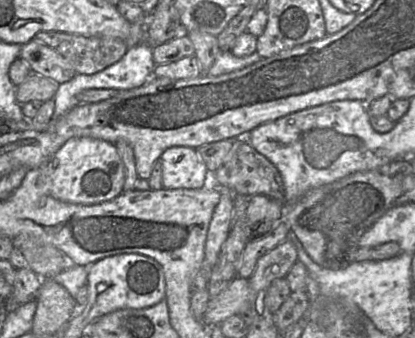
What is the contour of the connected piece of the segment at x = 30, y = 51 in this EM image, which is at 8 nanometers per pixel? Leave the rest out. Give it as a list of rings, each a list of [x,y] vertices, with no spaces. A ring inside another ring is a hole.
[[[34,38],[21,44],[20,57],[29,64],[31,71],[51,78],[59,84],[77,75],[74,67],[61,53]]]

